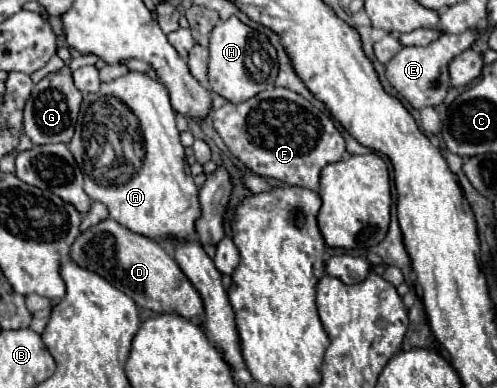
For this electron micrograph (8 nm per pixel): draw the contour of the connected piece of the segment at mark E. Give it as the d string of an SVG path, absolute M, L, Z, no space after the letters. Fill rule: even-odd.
M468 30L468 34L442 34L438 36L434 42L430 42L428 46L414 46L414 48L402 48L396 58L392 58L386 64L386 80L392 84L392 88L402 94L412 108L420 110L426 106L438 106L444 102L444 94L446 88L450 86L450 82L440 80L440 72L442 68L448 66L448 62L456 56L462 54L466 48L470 48L474 42L478 40L478 34L472 34L472 30Z

